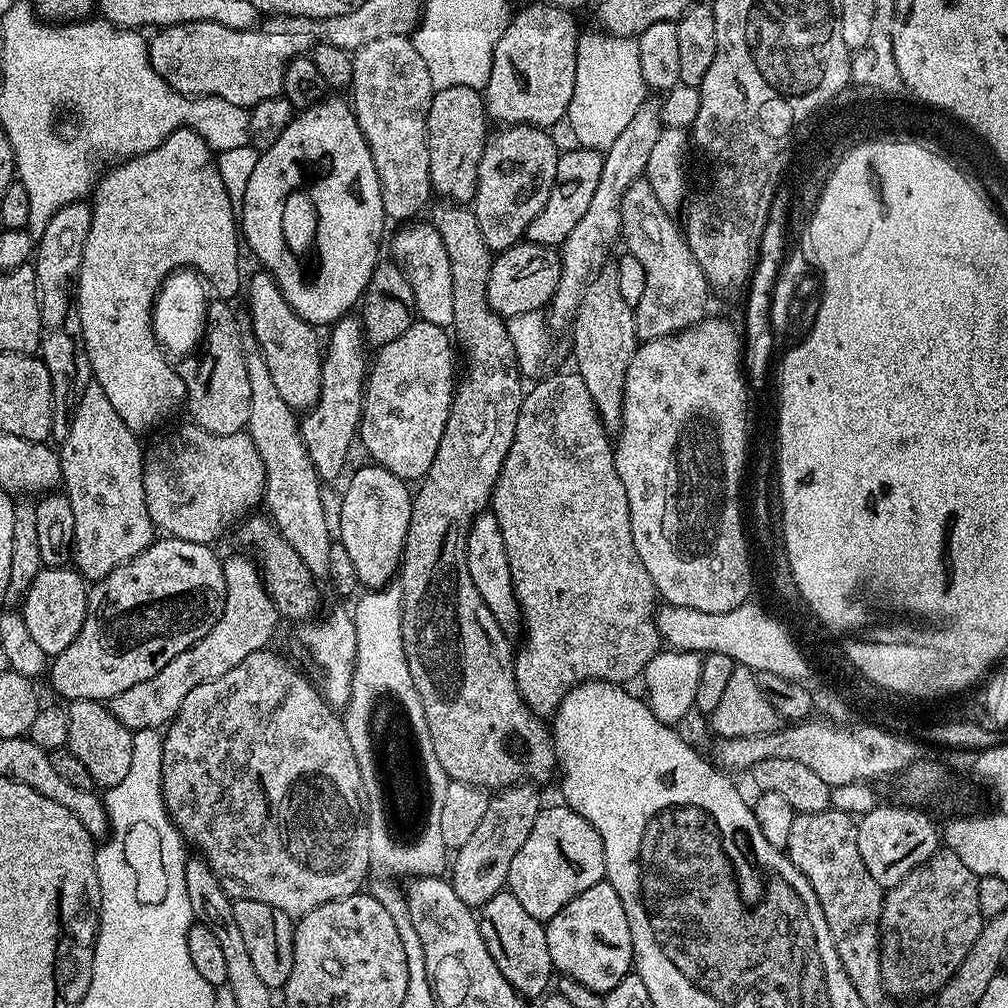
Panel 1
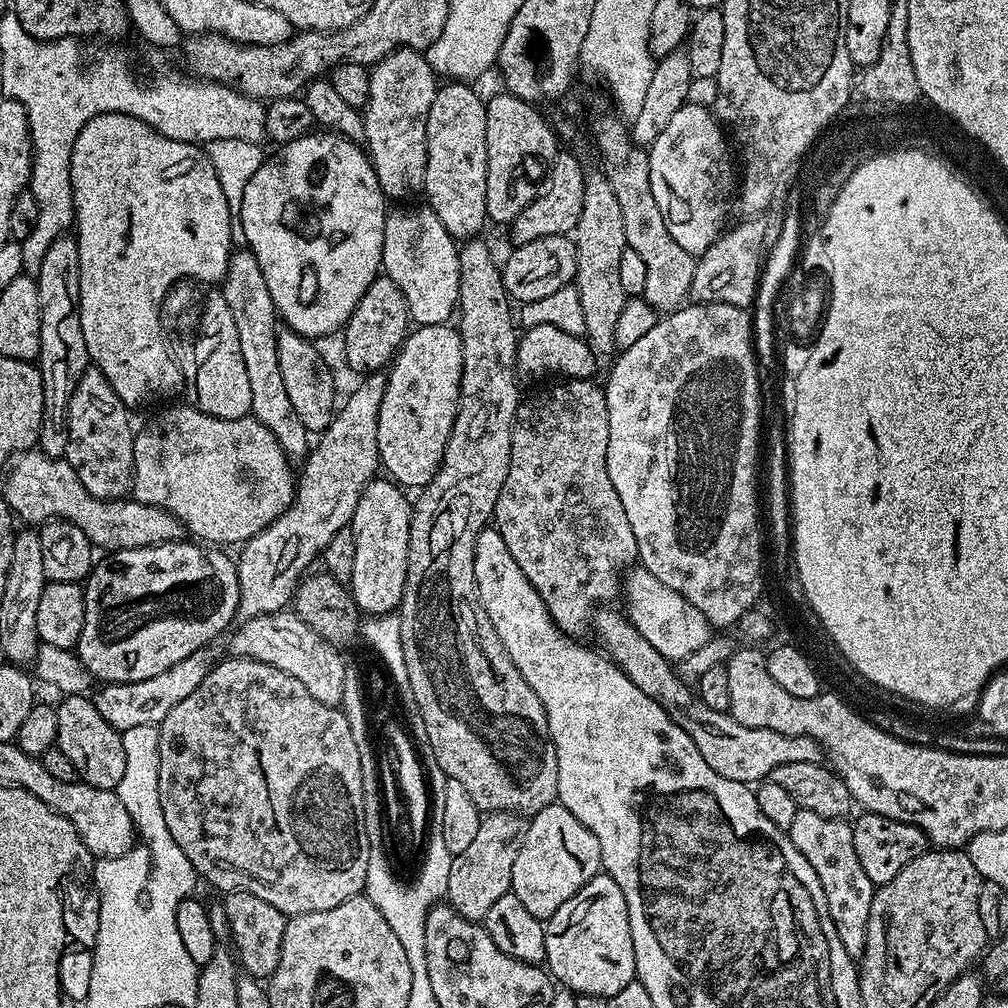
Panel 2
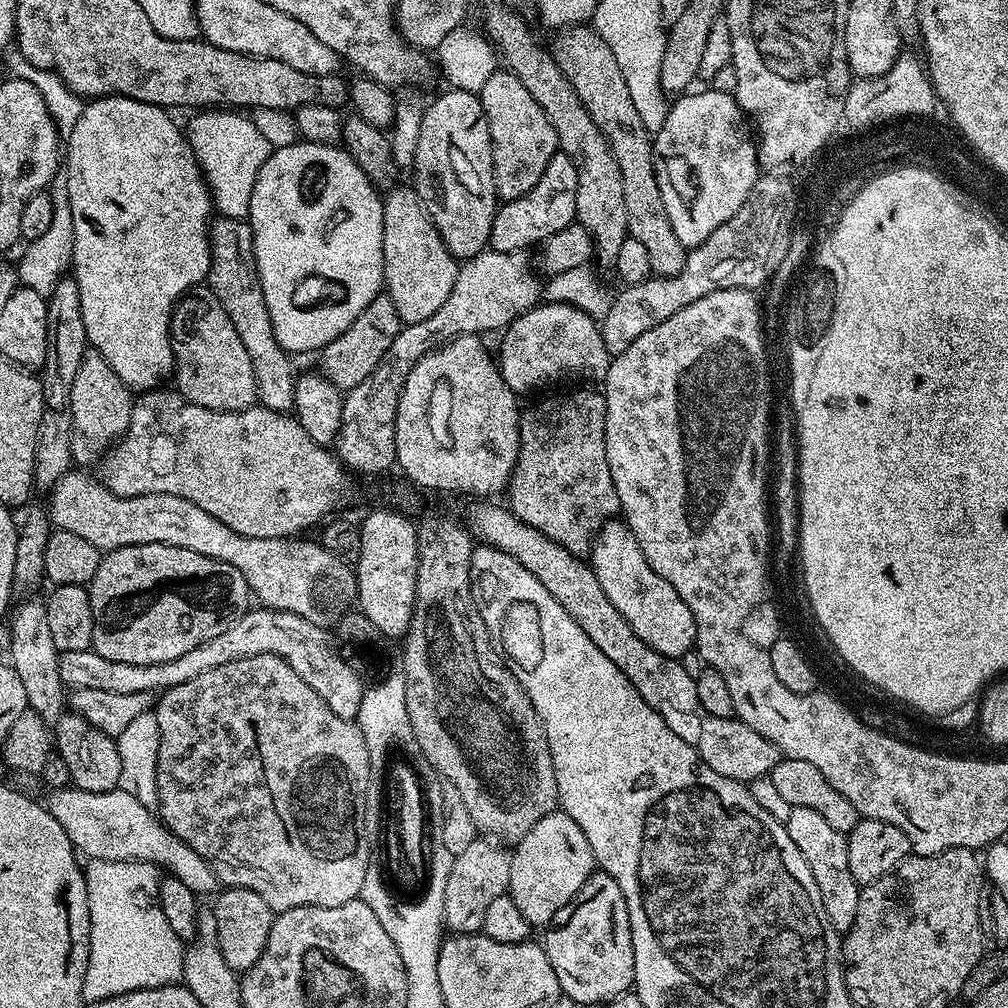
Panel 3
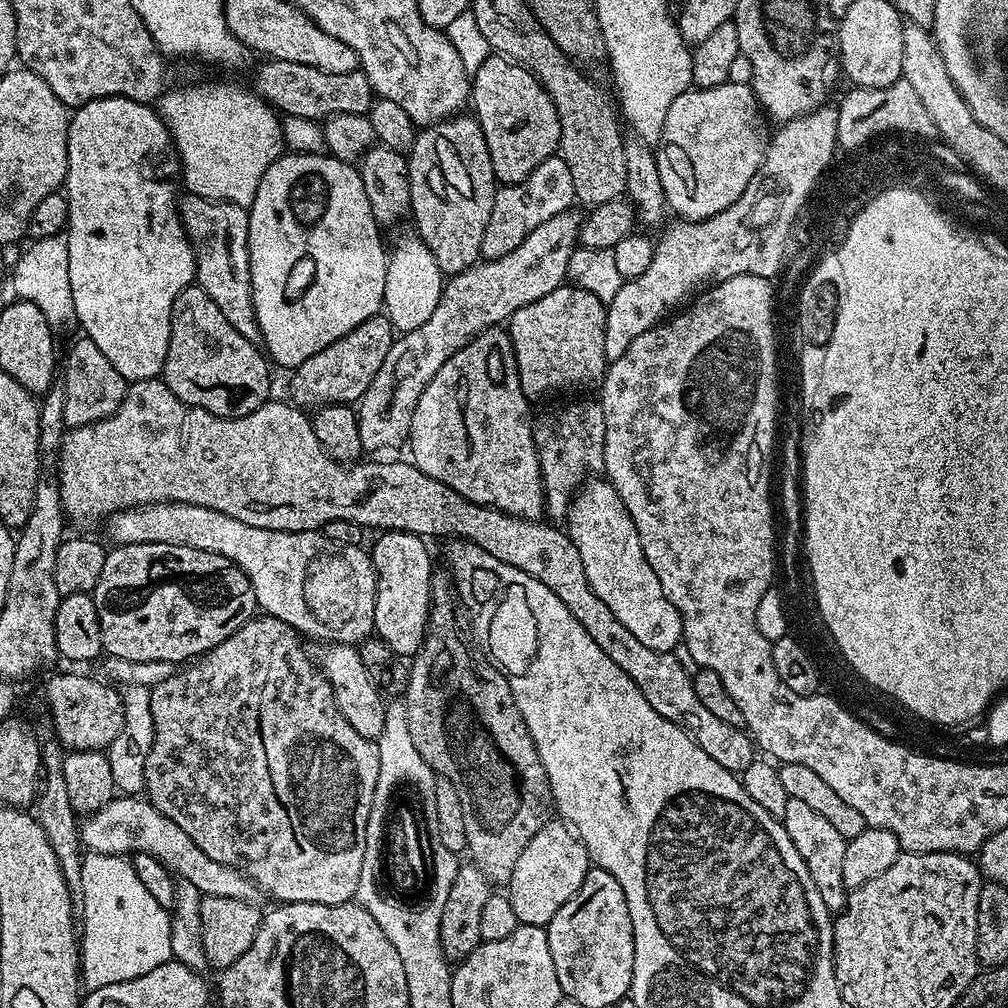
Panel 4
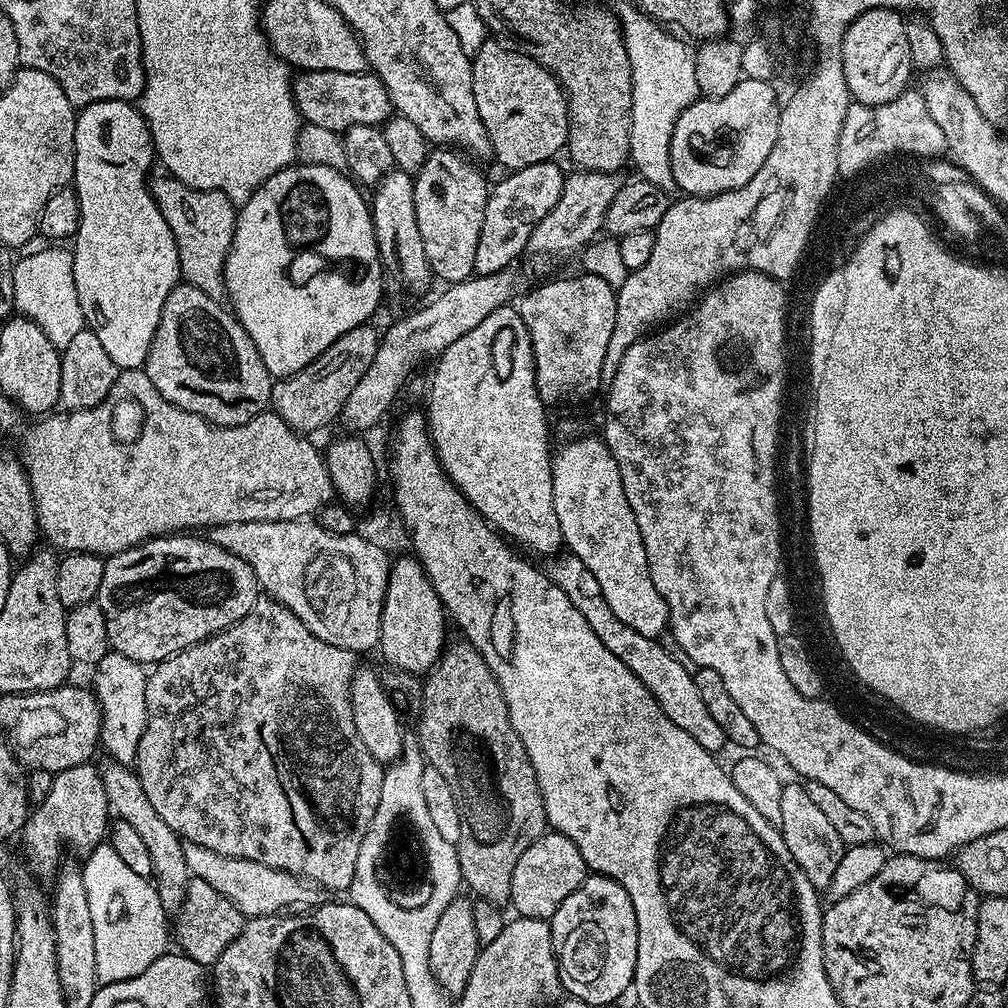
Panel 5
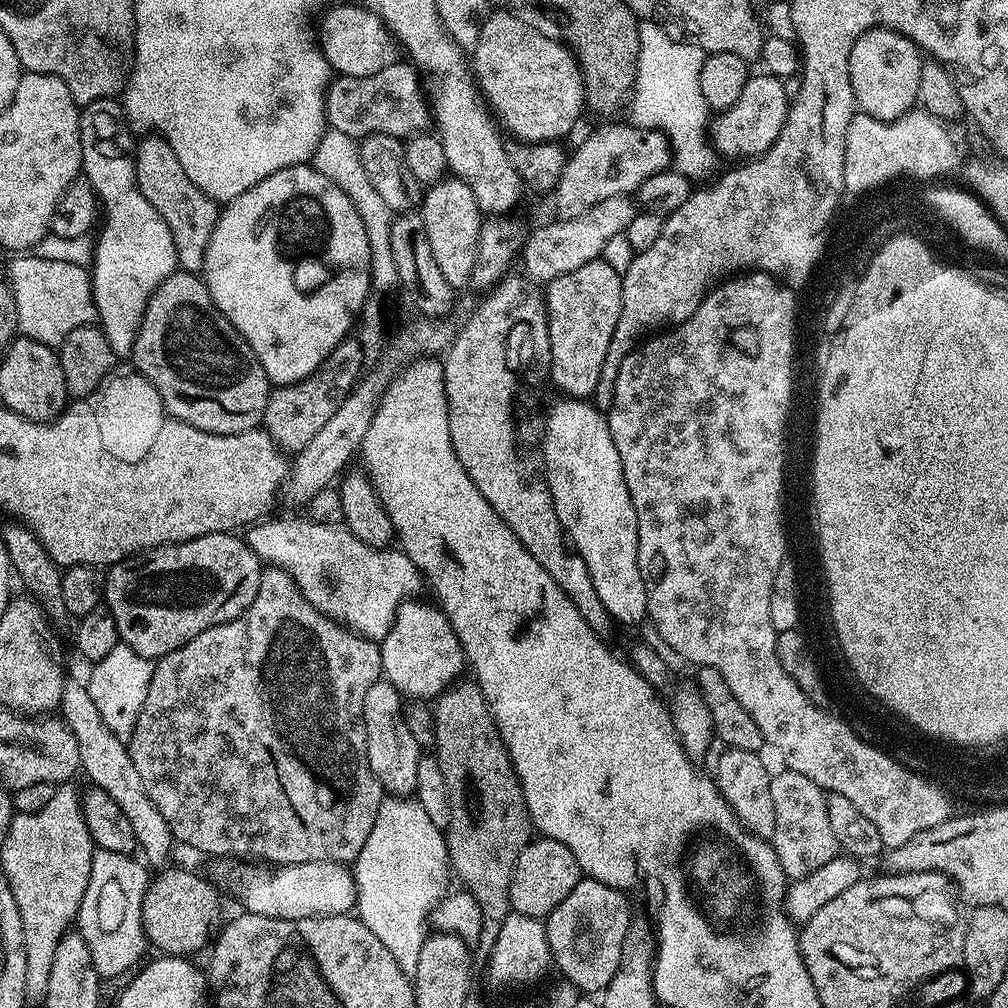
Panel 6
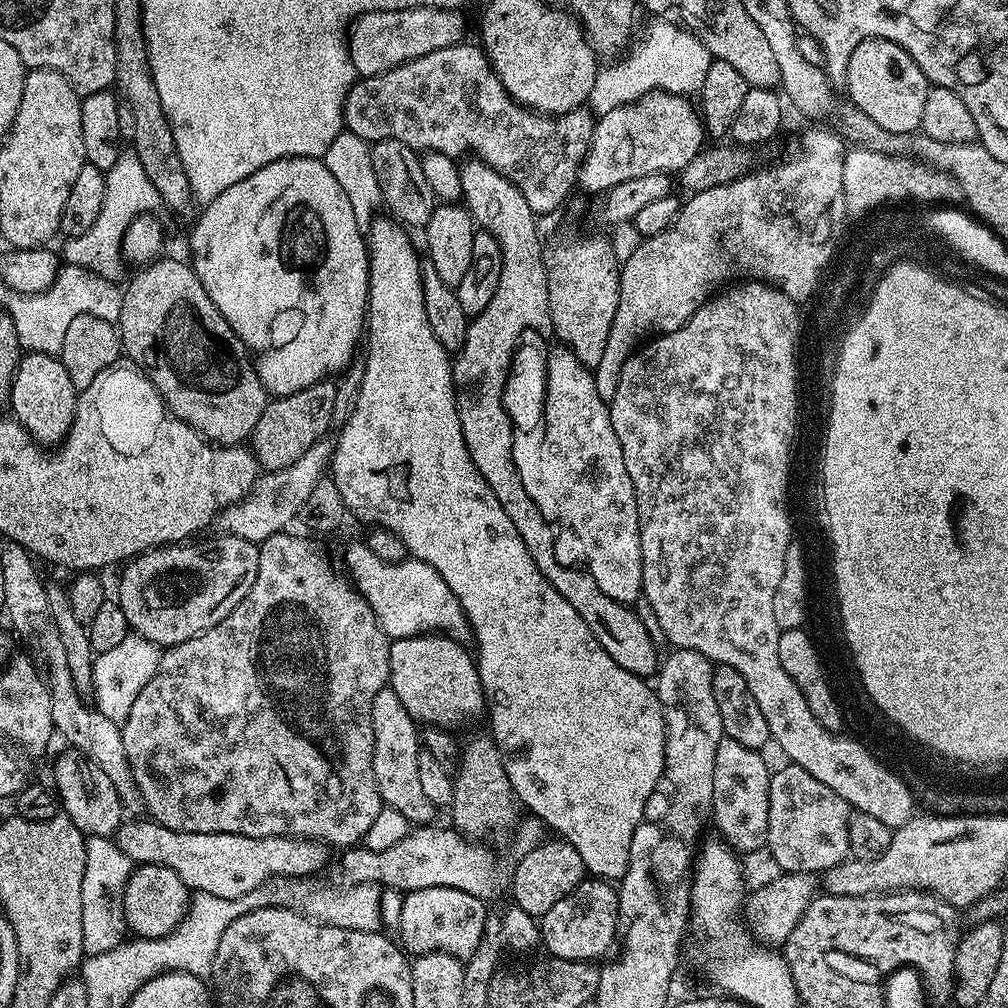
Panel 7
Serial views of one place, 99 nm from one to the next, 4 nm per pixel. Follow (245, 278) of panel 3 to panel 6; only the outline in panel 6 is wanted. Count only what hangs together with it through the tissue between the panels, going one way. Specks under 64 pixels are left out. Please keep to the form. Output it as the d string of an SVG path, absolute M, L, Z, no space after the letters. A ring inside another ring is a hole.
M148 134L143 139L136 146L136 185L142 198L146 198L146 202L150 202L150 206L162 214L162 222L170 226L179 271L199 273L204 267L206 246L210 246L210 236L214 234L217 201L190 182L186 170L182 170L182 162L178 162L178 154L174 154L172 145L167 144L163 136Z

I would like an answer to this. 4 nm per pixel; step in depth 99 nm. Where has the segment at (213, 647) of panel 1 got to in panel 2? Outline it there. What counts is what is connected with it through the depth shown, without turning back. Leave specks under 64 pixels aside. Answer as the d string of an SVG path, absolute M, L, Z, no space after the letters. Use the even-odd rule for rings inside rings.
M378 371L365 375L363 378L365 380L349 394L348 401L345 404L343 401L337 407L336 417L317 439L320 441L317 444L315 441L314 447L303 461L303 464L305 463L304 473L299 473L296 498L292 507L287 512L283 512L277 520L270 522L266 530L254 534L254 538L245 540L239 549L240 560L238 556L235 565L240 587L238 616L241 621L265 616L271 612L285 611L293 603L297 584L313 567L311 564L315 560L317 563L326 542L330 542L330 538L334 538L338 530L351 525L352 515L358 506L358 498L362 498L362 490L366 490L371 480L377 479L382 468L378 454L378 410L382 404L386 376L383 371ZM201 650L190 654L190 658L182 658L182 662L170 666L170 670L154 674L154 678L146 678L142 682L104 684L101 692L94 696L98 714L102 714L102 718L106 718L106 722L110 722L110 726L120 732L130 730L130 726L159 726L166 714L170 714L170 710L174 710L174 706L182 702L182 698L194 694L194 690L202 686L202 678L206 678L214 663L214 657L210 653L211 651Z

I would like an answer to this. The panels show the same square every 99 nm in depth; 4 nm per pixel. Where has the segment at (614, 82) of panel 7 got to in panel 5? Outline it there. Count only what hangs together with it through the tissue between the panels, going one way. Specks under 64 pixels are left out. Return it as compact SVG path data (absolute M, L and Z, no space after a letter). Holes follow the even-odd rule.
M635 3L615 5L616 19L624 31L626 54L630 54L632 71L632 125L630 126L630 160L643 179L667 194L677 191L672 173L670 138L674 126L686 110L700 96L698 82L694 78L696 58L693 49L683 44L679 35L671 36L667 27L661 26Z

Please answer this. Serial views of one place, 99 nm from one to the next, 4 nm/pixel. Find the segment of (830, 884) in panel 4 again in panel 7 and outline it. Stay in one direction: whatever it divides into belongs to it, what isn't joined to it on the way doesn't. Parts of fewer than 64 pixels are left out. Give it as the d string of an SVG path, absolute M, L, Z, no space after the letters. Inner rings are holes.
M788 762L785 768L771 773L770 814L766 852L772 855L781 873L811 872L822 874L830 866L849 859L848 803L830 786L822 786L814 774L806 774L802 766Z

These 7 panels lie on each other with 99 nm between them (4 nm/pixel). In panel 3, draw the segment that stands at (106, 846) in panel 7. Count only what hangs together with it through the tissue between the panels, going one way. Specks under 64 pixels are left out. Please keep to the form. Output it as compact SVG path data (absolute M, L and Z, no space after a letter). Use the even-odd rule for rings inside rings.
M88 860L84 868L90 906L90 958L82 1000L91 1006L123 992L161 988L184 978L185 941L170 930L160 905L161 873L145 860Z

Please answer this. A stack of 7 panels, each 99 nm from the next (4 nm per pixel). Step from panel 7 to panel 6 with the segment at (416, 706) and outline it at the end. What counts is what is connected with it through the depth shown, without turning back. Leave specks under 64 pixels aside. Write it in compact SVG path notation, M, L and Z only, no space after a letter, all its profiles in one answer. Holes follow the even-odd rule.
M409 598L398 606L396 616L388 626L388 633L379 641L382 654L382 676L398 689L401 697L413 700L431 701L442 695L465 675L466 661L464 651L458 642L458 634L448 620L443 608L435 603L427 604L421 598Z

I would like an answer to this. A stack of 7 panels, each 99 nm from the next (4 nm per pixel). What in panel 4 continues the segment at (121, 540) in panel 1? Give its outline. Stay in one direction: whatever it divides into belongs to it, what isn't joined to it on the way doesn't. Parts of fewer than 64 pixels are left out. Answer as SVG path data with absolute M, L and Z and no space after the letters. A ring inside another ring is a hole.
M87 338L80 341L68 352L68 357L62 360L62 387L64 389L64 423L68 428L77 428L98 422L118 410L124 401L126 382L114 366L106 359L106 354L94 346Z

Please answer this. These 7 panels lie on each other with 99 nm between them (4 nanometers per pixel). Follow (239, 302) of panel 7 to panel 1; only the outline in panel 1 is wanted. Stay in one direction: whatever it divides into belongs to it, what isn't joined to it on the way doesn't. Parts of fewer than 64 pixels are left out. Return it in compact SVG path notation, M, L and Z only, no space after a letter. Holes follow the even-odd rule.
M332 94L327 98L321 98L309 103L299 114L293 115L289 125L286 126L274 142L274 146L260 152L258 166L250 170L250 182L244 184L244 199L238 209L238 224L242 229L242 240L248 248L261 260L263 267L278 282L286 302L294 306L294 310L302 319L308 321L313 326L331 326L343 316L349 315L352 308L361 303L362 297L368 287L372 272L376 269L378 261L381 259L380 239L384 236L384 224L386 217L382 210L382 190L378 182L378 170L374 170L374 158L370 154L370 146L358 126L358 118L352 112L351 103L347 99L339 100L339 95Z

